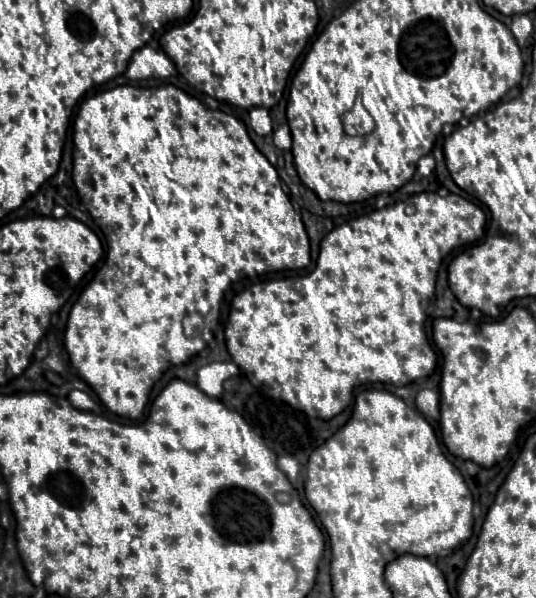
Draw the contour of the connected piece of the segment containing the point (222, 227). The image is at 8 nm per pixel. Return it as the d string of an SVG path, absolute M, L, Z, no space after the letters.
M120 85L114 89L98 91L90 97L86 97L80 103L80 109L74 119L74 185L78 195L82 197L88 213L104 231L106 237L106 259L100 267L100 271L94 273L92 281L86 285L78 301L72 305L66 333L64 333L64 345L70 355L72 367L78 371L78 375L96 391L100 401L116 415L138 419L144 413L144 407L148 403L148 395L152 385L160 379L160 375L172 367L186 363L192 355L196 355L206 343L202 337L188 339L184 335L182 319L186 313L200 313L204 317L206 325L218 325L218 313L220 303L224 299L224 293L228 287L244 277L256 279L268 271L282 271L282 269L304 269L310 265L310 243L304 229L304 223L300 215L294 211L288 195L282 191L282 181L276 173L276 169L270 165L270 161L256 149L252 139L248 137L246 125L238 121L236 117L222 113L218 109L208 109L204 103L200 103L196 97L190 97L182 89L174 85L160 85L152 89L144 87L132 87L132 85Z

